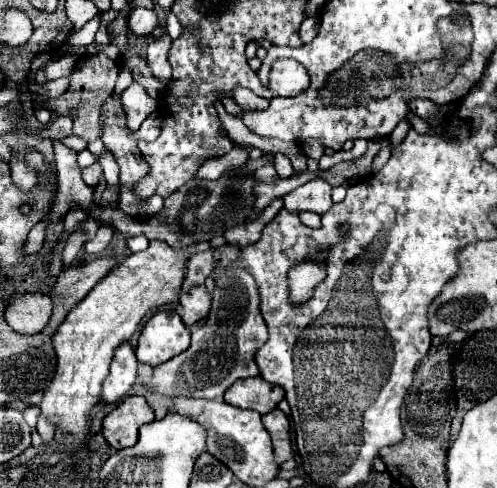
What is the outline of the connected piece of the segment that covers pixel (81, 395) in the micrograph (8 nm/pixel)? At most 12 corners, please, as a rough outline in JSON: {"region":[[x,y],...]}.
{"region":[[150,240],[58,326],[40,410],[86,440],[114,348],[178,300],[186,260]]}

